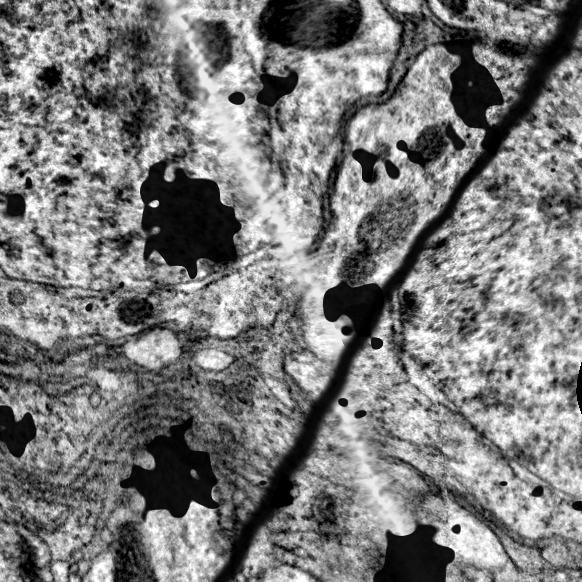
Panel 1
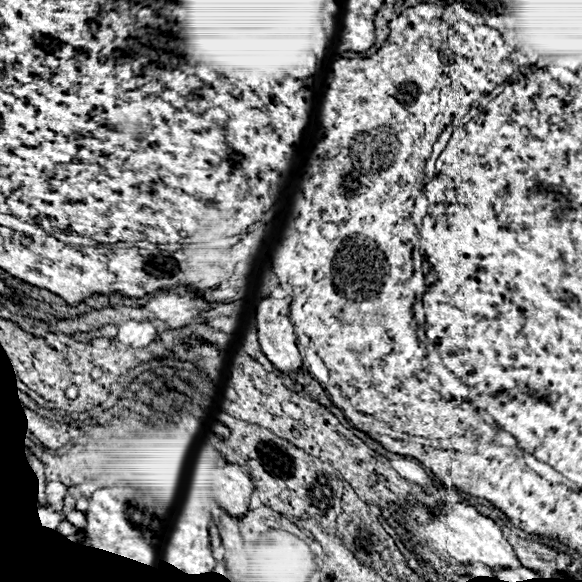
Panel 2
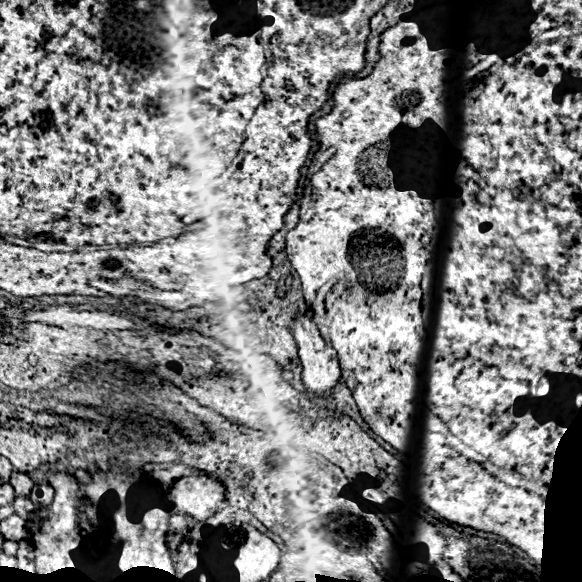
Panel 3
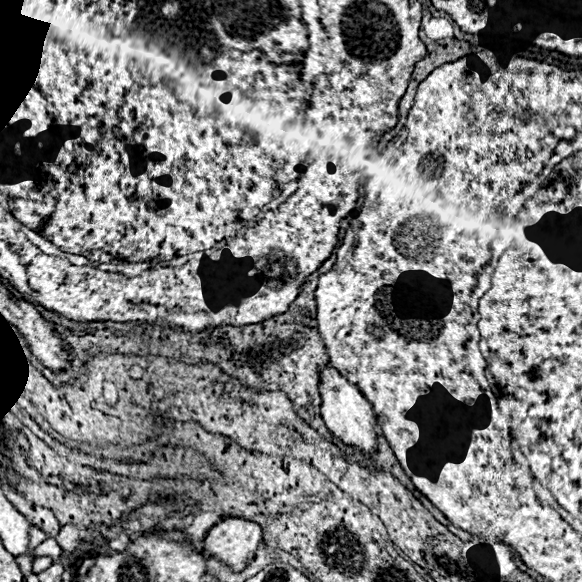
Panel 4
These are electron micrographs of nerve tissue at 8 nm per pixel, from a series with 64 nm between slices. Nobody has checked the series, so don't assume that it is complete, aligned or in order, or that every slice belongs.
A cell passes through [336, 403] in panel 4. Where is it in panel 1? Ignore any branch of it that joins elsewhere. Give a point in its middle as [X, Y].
[310, 373]

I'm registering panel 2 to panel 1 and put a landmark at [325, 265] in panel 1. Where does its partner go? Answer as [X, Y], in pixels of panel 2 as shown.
[319, 181]

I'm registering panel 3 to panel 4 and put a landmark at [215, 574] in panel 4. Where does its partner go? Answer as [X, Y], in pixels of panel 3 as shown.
[171, 532]

